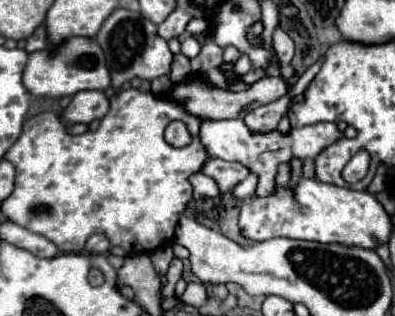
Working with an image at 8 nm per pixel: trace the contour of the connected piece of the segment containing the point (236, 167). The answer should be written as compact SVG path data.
M211 159L201 171L217 181L217 185L221 189L220 198L223 198L224 193L231 191L235 185L239 185L249 175L247 167L243 167L239 163L223 161L223 159Z

